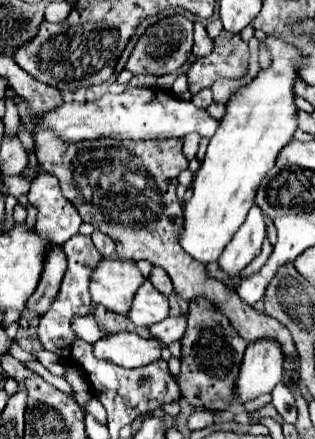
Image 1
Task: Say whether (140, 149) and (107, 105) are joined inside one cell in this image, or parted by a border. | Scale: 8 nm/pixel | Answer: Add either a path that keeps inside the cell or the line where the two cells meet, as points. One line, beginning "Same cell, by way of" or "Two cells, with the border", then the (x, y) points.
Two cells, with the border (40, 120), (43, 127), (53, 130), (62, 140), (69, 143), (100, 138), (111, 138), (115, 141), (126, 141), (127, 139), (183, 139)

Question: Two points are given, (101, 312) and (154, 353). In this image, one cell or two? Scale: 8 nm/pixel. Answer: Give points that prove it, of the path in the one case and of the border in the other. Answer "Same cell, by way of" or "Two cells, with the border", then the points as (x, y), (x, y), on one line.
Two cells, with the border (107, 335), (117, 333), (136, 333), (138, 334), (138, 336), (143, 336), (144, 338), (149, 337)

